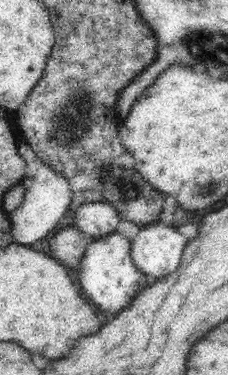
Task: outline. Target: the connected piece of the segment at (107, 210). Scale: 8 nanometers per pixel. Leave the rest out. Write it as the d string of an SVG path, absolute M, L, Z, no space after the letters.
M104 201L81 203L79 209L75 209L76 228L91 239L117 231L121 220L116 208Z

